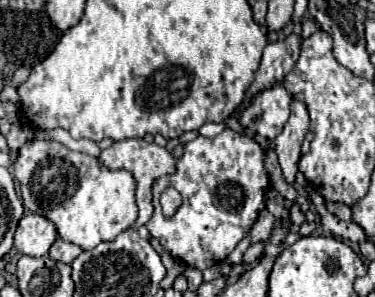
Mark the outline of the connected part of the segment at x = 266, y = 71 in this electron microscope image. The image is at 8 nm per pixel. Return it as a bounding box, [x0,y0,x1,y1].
[246,32,302,102]

